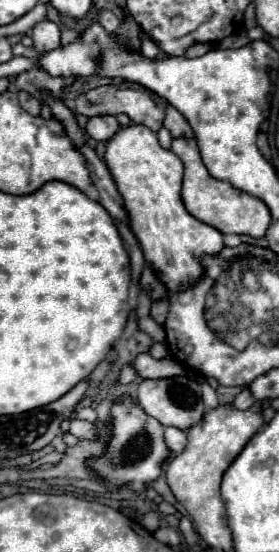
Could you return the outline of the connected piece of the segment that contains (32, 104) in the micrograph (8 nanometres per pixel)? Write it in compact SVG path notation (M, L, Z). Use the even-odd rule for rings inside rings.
M25 91L19 93L19 103L21 103L21 107L23 107L29 115L33 115L33 117L37 117L37 115L41 113L41 103L39 103L39 99L31 97L31 95L25 93Z

